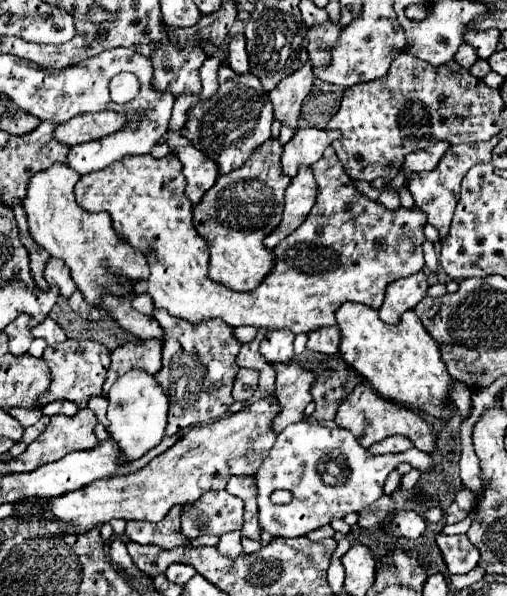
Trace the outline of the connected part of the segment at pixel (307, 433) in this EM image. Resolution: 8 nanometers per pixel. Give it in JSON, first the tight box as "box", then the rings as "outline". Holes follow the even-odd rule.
{"box":[255,420,435,538],"outline":[[[303,420],[291,424],[277,436],[275,446],[255,476],[259,490],[259,524],[275,538],[305,536],[331,520],[371,506],[383,496],[383,484],[389,472],[401,462],[411,464],[421,474],[431,474],[431,470],[435,470],[433,458],[415,447],[403,453],[373,456],[345,428],[325,428]],[[275,490],[289,490],[293,500],[289,504],[273,504],[271,494]]]}

